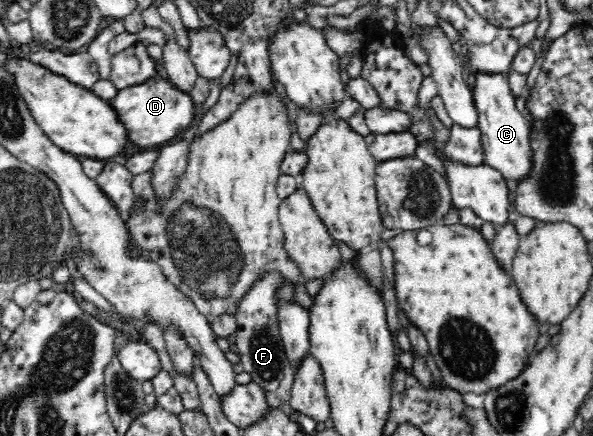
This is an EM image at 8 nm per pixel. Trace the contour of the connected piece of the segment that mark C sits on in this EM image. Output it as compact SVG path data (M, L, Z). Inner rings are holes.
M477 70L474 73L473 101L479 114L478 128L484 149L483 163L502 172L506 180L525 177L531 165L531 150L529 150L529 124L516 109L515 100L508 81L509 73L488 73Z

